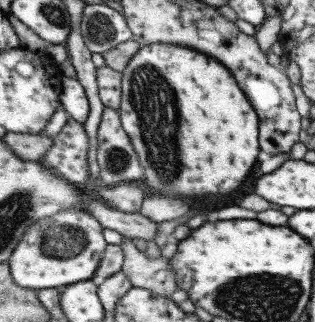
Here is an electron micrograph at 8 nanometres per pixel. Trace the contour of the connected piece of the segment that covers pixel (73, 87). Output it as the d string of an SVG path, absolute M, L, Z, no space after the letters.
M61 77L59 83L59 104L69 117L83 123L88 116L88 99L84 87L76 79Z

